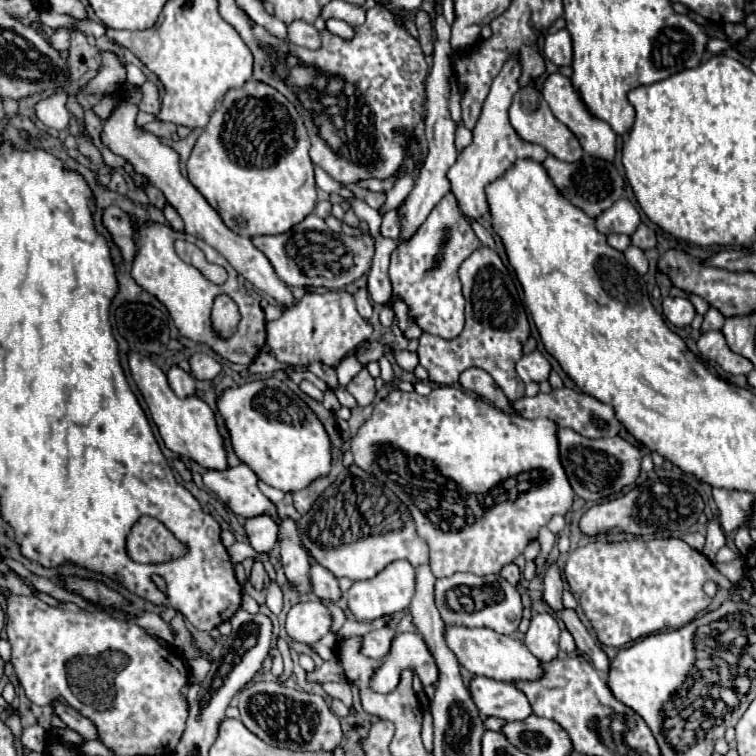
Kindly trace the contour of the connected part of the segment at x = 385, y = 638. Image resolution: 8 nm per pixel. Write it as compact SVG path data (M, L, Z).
M391 626L371 630L363 636L361 652L369 658L385 658L389 654L389 648L391 648L391 642L395 636L397 636L397 630Z

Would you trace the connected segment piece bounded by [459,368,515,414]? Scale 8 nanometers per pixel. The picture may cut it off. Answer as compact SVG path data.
M481 368L463 370L461 376L459 376L459 384L461 384L465 390L471 390L471 392L479 394L481 398L485 398L487 402L491 402L493 406L501 408L503 412L515 414L515 410L511 408L509 400L507 400L505 394L501 392L501 388L493 382L493 378L491 378L485 370L481 370Z

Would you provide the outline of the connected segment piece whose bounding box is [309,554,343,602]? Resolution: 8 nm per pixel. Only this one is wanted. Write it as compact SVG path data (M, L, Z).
M309 554L309 562L311 562L313 592L317 594L317 598L331 600L331 602L339 602L343 598L343 592L341 592L341 588L337 584L337 578L329 570L325 570L319 562L315 562L311 554Z

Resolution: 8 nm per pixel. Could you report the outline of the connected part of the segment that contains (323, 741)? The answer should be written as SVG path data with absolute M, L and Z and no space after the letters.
M253 682L239 692L241 722L259 736L265 744L307 752L307 750L335 750L341 742L339 718L329 710L323 696L299 692L279 682Z

